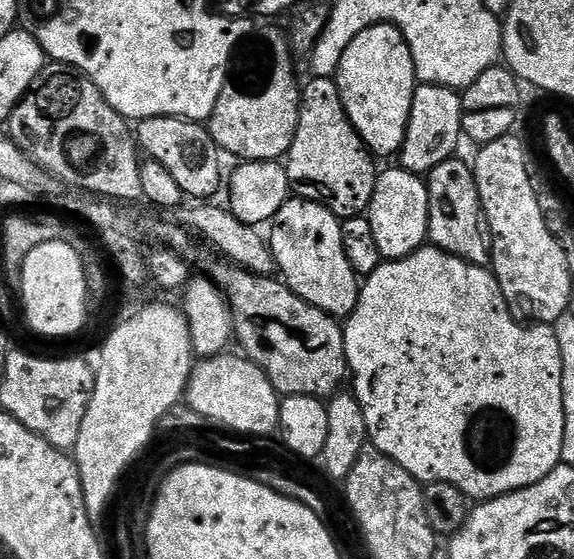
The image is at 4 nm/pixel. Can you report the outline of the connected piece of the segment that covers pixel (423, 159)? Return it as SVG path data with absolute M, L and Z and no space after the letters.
M418 84L414 89L412 98L412 110L408 114L408 126L404 134L402 151L400 153L401 167L407 168L410 172L429 174L433 168L440 166L440 162L451 159L458 148L458 143L463 143L462 134L462 98L453 88L444 86L432 86L431 84Z

